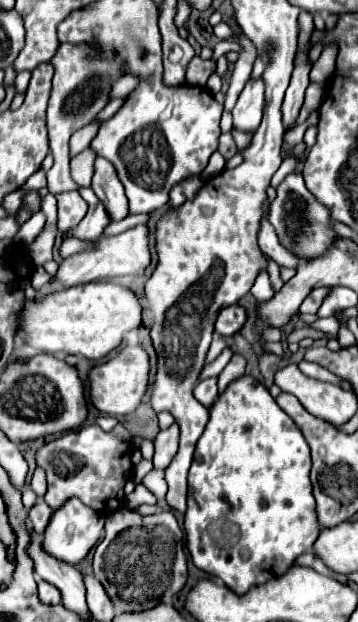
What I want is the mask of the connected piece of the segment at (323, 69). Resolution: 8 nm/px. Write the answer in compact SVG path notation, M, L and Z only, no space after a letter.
M335 42L327 44L325 50L321 52L319 60L313 64L313 70L311 70L311 80L315 82L327 82L335 70L335 60L337 60L337 52L339 52L339 46Z

